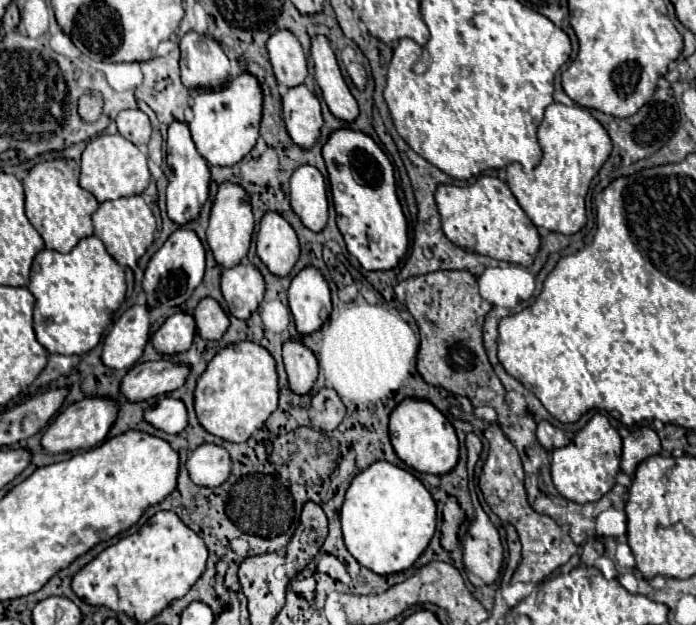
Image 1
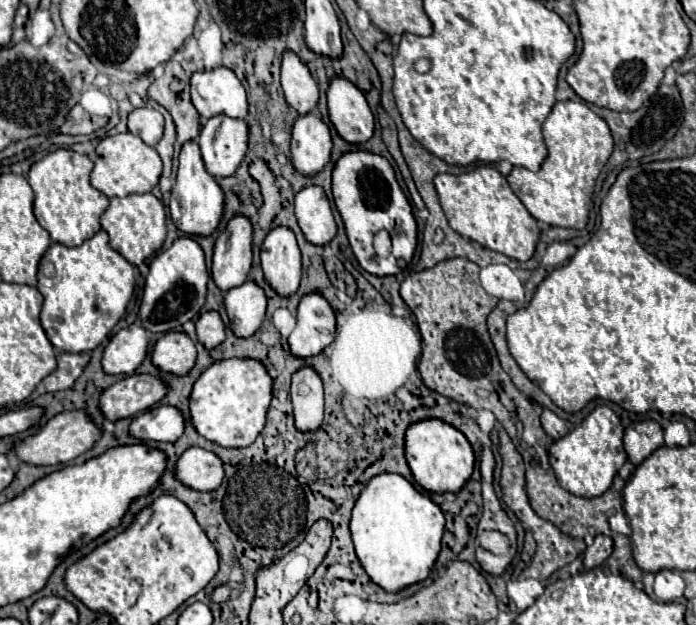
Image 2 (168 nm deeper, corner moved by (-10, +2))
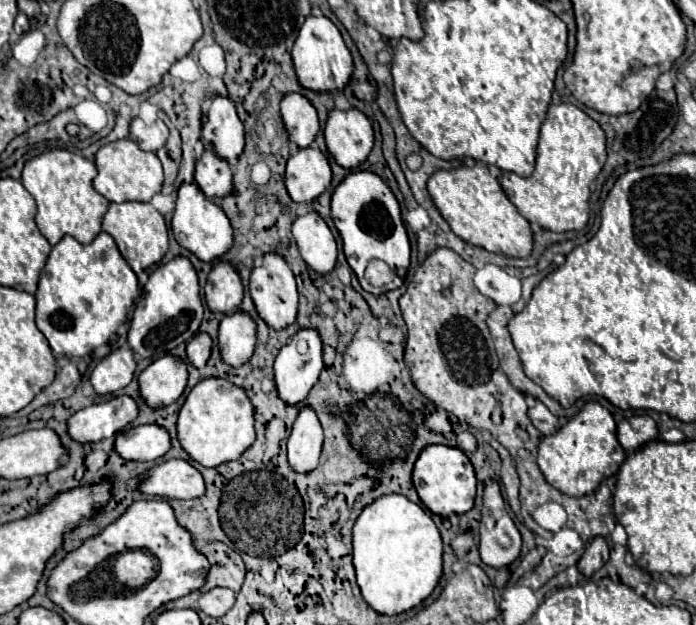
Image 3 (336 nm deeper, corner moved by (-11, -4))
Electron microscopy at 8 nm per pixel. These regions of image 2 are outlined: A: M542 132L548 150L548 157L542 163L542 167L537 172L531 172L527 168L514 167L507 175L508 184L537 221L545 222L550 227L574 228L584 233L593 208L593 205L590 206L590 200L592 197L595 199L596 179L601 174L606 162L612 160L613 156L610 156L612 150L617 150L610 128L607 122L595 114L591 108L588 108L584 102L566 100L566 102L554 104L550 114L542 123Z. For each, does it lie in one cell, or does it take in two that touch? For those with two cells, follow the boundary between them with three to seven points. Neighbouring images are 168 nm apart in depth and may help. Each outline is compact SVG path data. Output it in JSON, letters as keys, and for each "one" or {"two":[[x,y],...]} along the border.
{"A":"one"}

